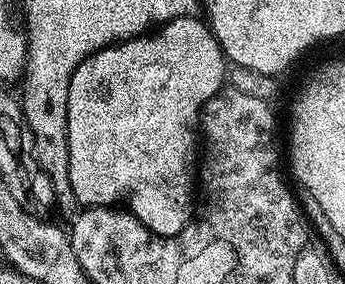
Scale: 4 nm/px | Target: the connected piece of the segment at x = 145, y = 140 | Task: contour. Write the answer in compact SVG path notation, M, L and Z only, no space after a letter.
M187 17L173 19L171 23L161 24L157 29L135 39L124 39L111 47L92 53L72 73L72 81L68 85L68 190L83 208L117 207L121 205L130 211L154 235L163 239L178 235L190 224L196 214L196 168L200 163L200 116L207 101L222 90L226 79L228 60L222 54L222 47L211 33L209 26L201 18Z

